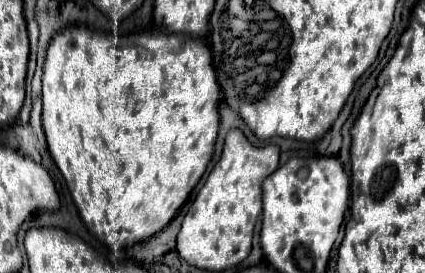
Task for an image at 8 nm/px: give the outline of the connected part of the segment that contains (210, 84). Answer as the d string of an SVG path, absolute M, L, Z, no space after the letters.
M69 26L53 37L43 67L43 129L47 135L47 145L53 161L57 163L59 171L67 181L67 187L73 195L81 219L85 221L90 233L107 246L111 253L131 247L137 241L145 241L157 231L161 231L175 217L177 209L185 203L187 195L199 183L207 169L207 163L211 161L219 131L219 101L221 87L211 65L211 49L201 39L167 31L143 31L120 37L86 26Z

